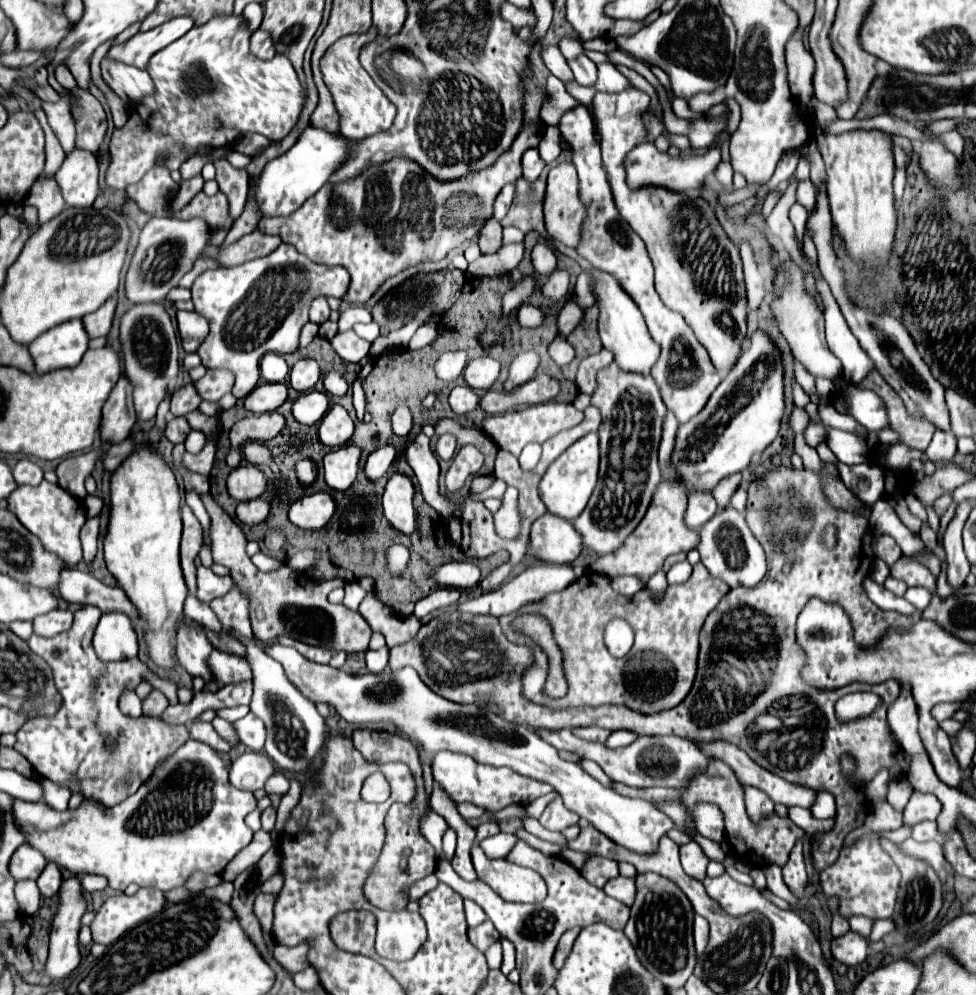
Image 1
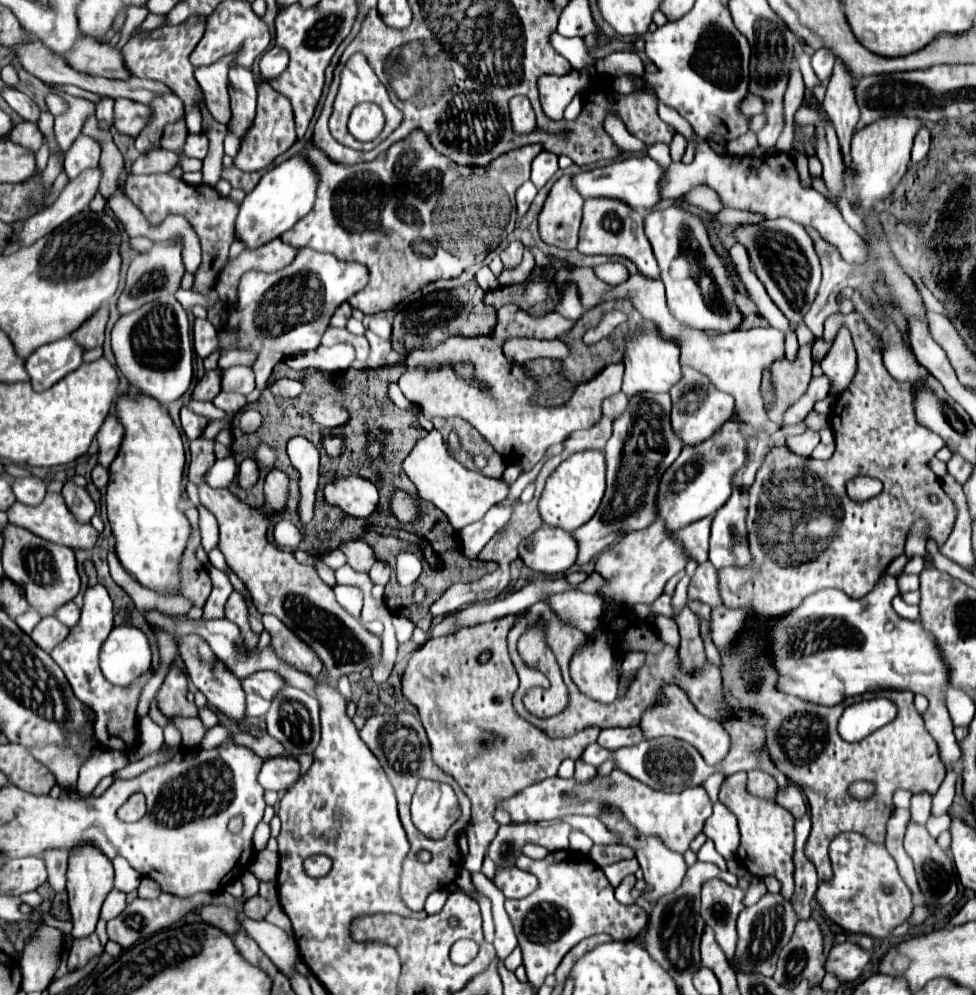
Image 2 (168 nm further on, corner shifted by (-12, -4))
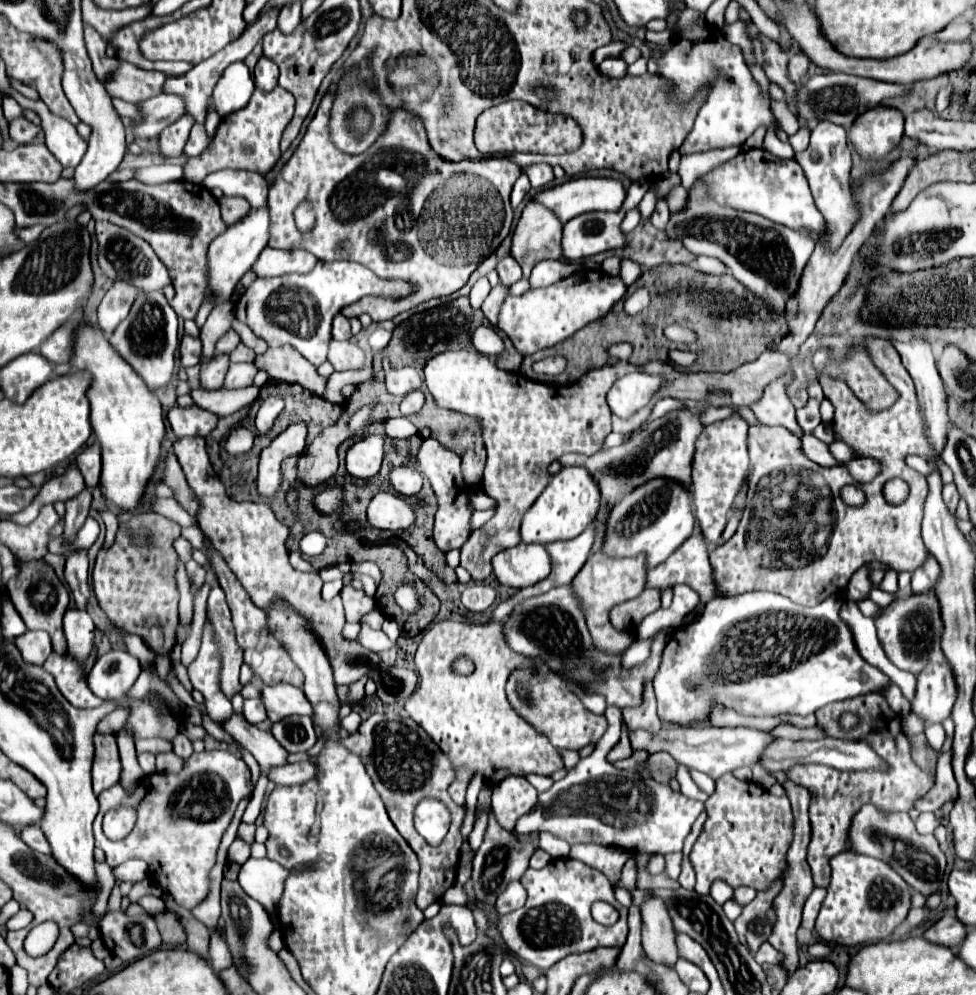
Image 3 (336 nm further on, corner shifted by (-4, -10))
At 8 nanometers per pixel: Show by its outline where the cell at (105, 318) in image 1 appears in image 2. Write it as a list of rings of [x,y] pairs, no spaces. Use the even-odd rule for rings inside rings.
[[[101,306],[87,322],[83,322],[71,336],[85,348],[95,348],[95,346],[103,346],[105,340],[105,326],[109,320],[109,306]]]

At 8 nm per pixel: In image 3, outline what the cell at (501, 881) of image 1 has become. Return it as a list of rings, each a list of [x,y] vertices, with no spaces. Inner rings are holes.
[[[511,882],[497,898],[497,910],[499,914],[507,914],[513,912],[517,908],[521,908],[527,900],[527,892],[519,882]]]

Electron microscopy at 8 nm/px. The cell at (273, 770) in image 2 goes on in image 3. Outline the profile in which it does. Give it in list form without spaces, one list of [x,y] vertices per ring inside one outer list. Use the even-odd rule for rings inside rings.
[[[299,762],[299,764],[285,764],[279,768],[271,768],[267,778],[279,786],[293,786],[309,782],[317,776],[317,766],[313,762]]]

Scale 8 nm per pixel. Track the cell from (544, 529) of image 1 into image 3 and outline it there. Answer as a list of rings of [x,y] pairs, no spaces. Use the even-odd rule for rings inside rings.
[[[517,544],[495,554],[491,564],[499,584],[517,590],[533,586],[551,572],[549,554],[541,544]]]

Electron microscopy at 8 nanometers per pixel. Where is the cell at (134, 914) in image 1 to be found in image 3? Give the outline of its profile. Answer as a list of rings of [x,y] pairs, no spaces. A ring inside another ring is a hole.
[[[113,892],[105,918],[99,922],[101,938],[111,954],[119,956],[125,964],[159,950],[161,936],[157,924],[149,916],[127,916],[121,910],[121,892]]]

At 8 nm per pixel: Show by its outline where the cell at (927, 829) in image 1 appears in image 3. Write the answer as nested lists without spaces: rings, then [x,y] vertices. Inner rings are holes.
[[[923,812],[919,818],[917,818],[917,822],[915,822],[915,826],[917,826],[917,830],[921,832],[921,834],[931,834],[935,828],[937,828],[937,818],[933,816],[933,812]]]

